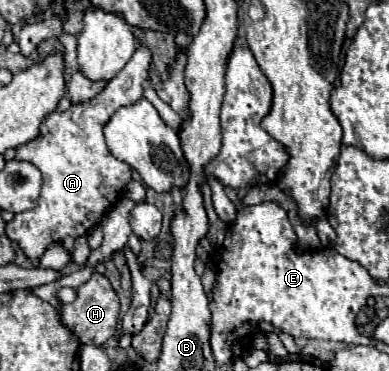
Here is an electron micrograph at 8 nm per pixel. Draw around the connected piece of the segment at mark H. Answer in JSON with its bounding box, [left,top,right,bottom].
[59,273,119,345]

